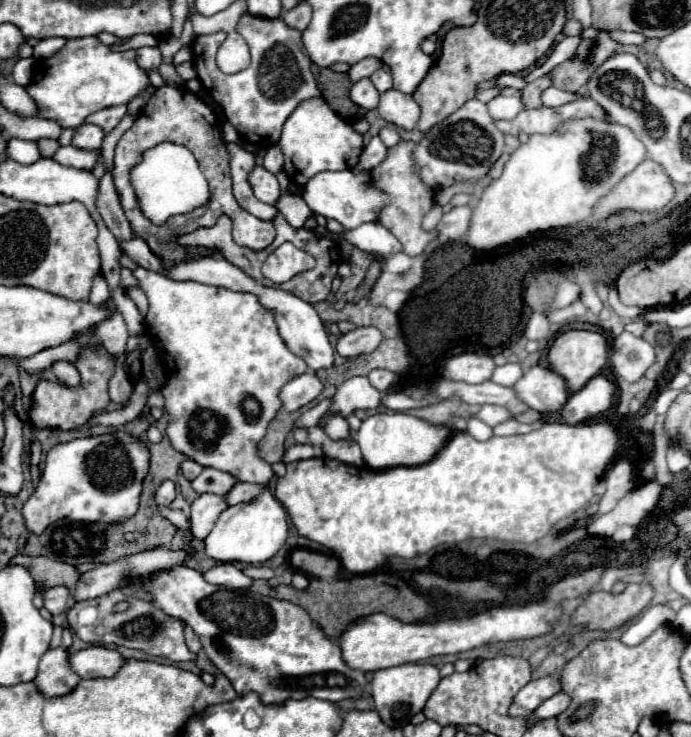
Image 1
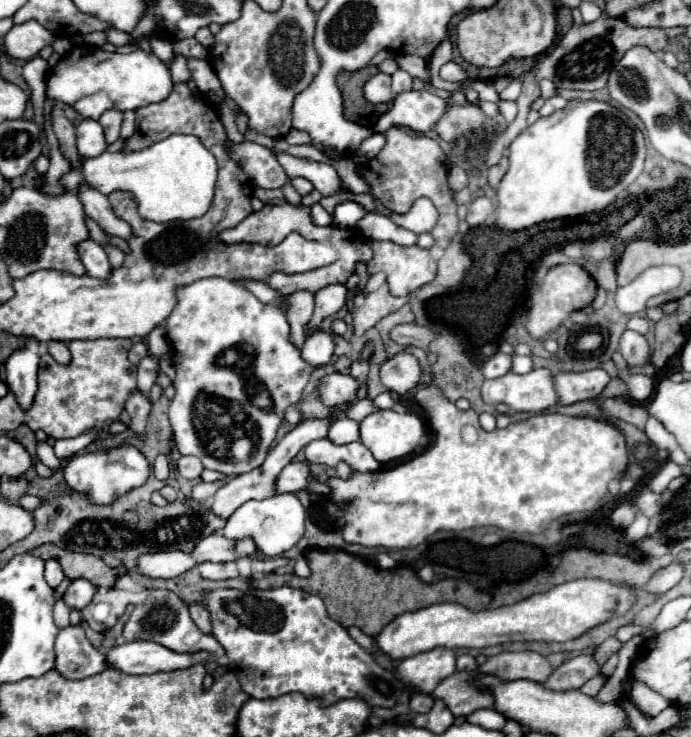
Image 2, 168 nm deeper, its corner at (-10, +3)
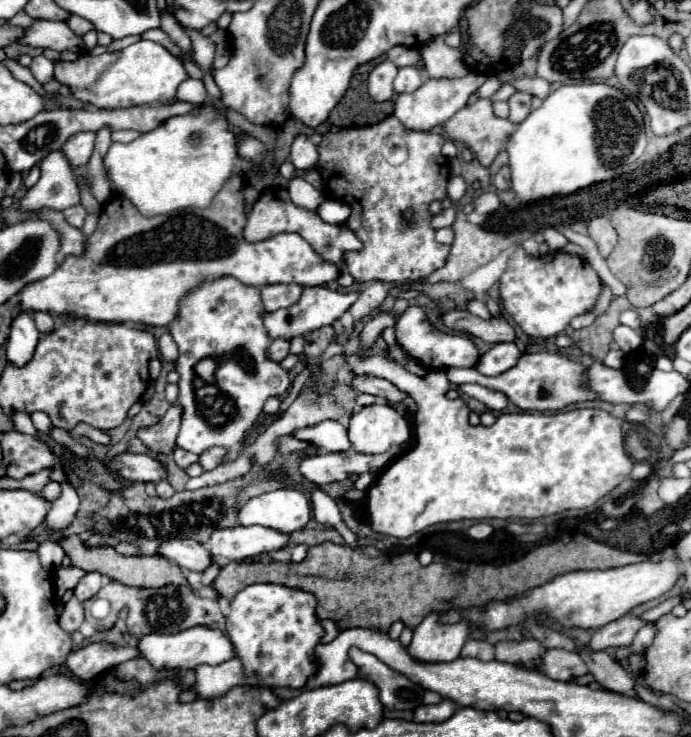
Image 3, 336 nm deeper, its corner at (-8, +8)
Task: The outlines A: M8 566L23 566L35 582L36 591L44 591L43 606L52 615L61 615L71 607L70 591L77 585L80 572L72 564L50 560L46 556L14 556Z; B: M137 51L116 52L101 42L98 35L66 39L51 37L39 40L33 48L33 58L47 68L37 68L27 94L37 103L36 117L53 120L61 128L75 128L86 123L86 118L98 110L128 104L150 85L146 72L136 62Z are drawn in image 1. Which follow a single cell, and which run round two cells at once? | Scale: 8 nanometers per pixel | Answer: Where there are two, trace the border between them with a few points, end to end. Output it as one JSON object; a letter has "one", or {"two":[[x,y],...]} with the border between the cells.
{"A":{"two":[[43,590],[54,585],[65,585],[70,590]]},"B":{"two":[[67,39],[50,56],[39,60]]}}

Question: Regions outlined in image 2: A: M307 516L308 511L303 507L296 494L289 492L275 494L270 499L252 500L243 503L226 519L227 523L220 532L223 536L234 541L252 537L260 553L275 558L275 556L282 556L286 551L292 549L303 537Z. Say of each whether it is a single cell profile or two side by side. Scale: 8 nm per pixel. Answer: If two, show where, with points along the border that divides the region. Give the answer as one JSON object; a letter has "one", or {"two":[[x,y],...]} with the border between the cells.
{"A":"one"}

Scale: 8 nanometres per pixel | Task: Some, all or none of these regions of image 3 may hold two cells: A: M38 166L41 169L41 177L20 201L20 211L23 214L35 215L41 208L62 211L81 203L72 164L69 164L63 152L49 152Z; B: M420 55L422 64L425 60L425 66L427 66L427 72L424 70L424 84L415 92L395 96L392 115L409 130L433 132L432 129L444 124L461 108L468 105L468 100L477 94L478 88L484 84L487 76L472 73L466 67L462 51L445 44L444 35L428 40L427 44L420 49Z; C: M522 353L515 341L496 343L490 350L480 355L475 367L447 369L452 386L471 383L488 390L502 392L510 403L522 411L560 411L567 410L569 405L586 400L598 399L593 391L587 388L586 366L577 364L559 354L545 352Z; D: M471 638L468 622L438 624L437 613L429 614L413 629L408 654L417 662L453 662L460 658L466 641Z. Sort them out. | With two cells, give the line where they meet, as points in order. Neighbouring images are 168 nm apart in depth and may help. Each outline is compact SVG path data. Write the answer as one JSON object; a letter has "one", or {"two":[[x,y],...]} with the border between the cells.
{"A":"one","B":{"two":[[470,73],[455,78],[425,78]]},"C":{"two":[[522,353],[509,369],[496,375],[482,374],[475,367]]},"D":"one"}

